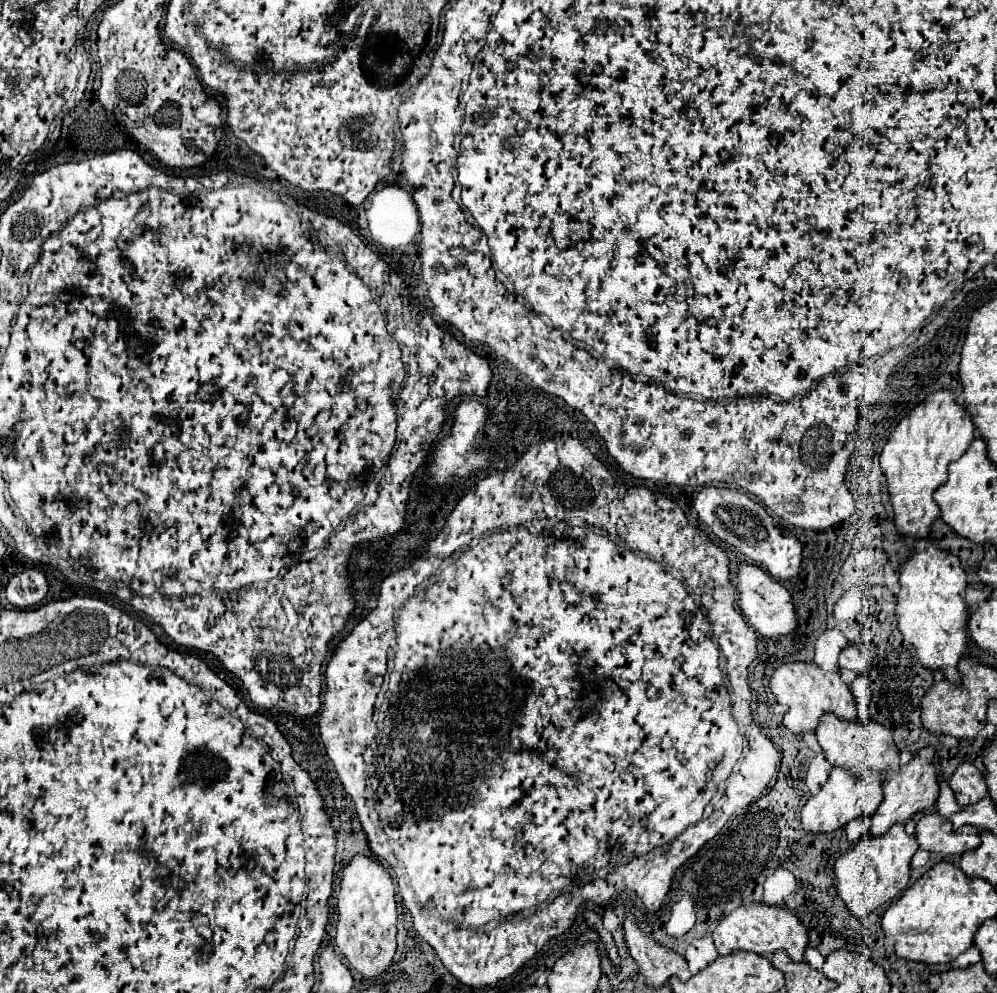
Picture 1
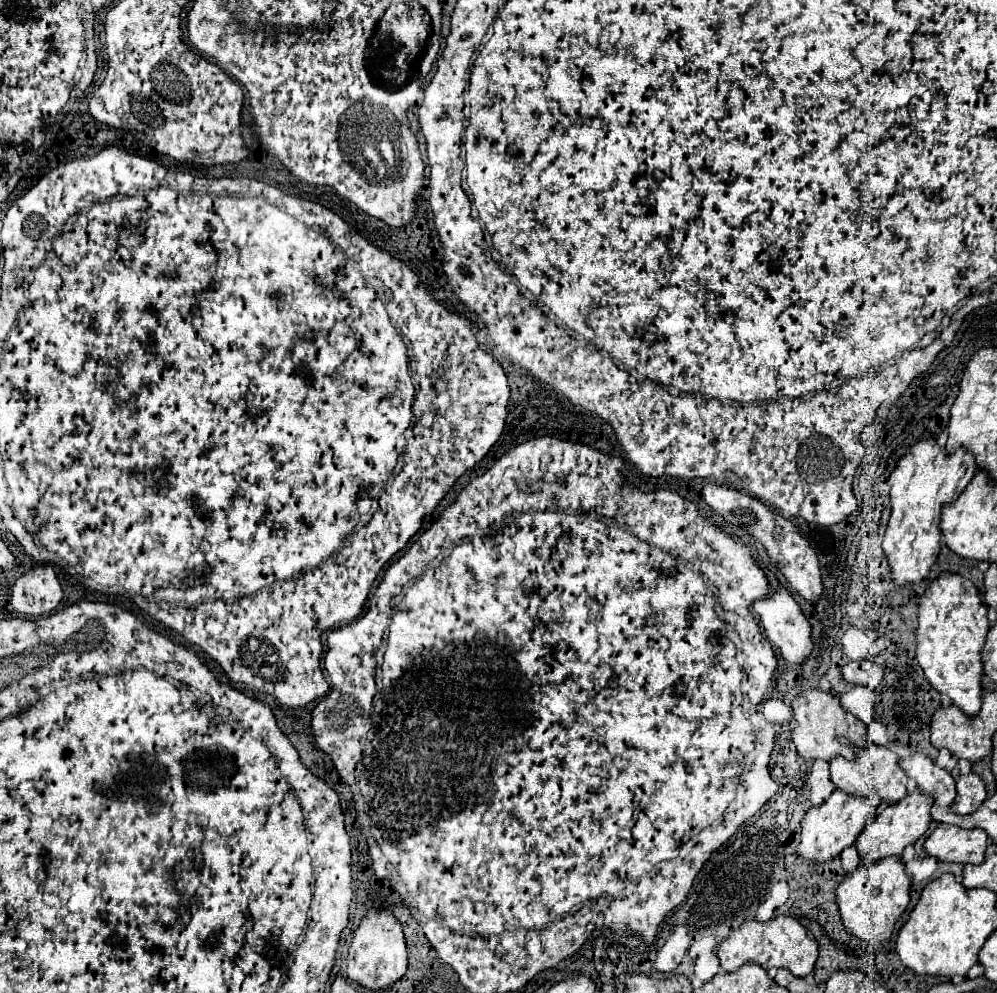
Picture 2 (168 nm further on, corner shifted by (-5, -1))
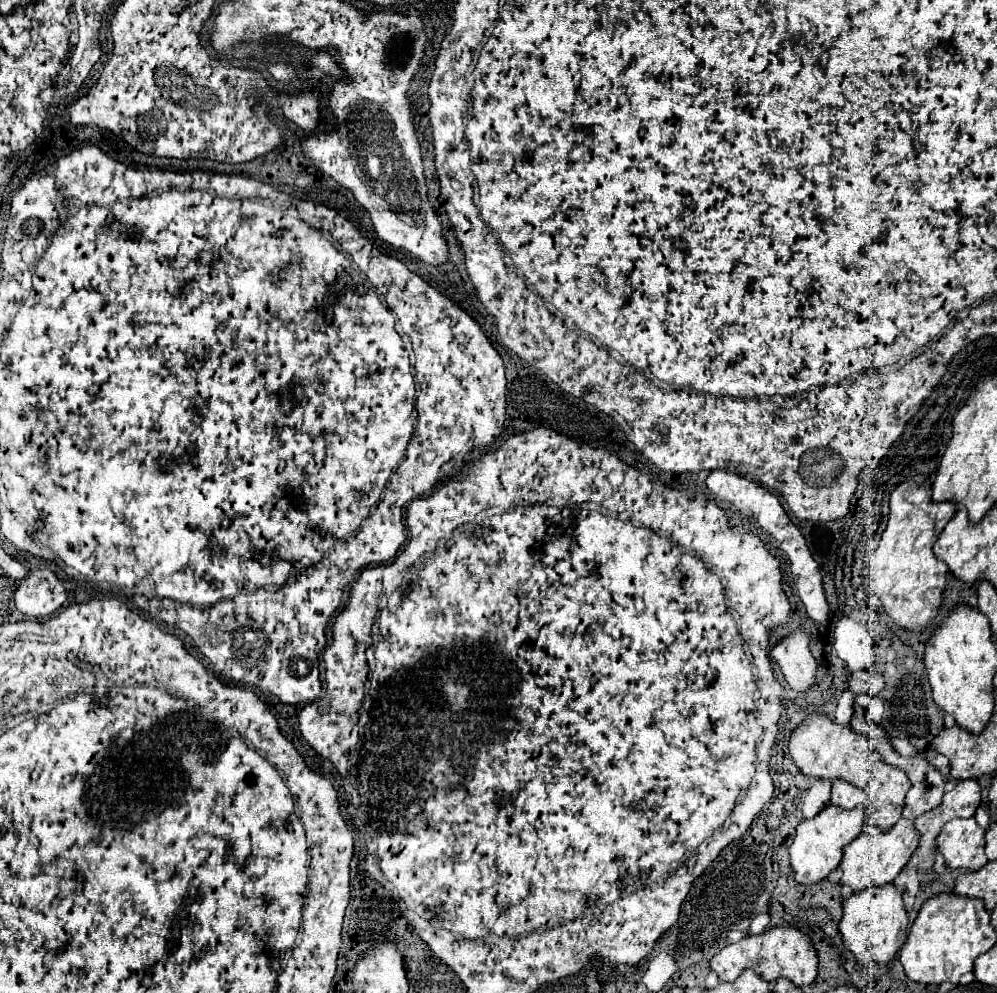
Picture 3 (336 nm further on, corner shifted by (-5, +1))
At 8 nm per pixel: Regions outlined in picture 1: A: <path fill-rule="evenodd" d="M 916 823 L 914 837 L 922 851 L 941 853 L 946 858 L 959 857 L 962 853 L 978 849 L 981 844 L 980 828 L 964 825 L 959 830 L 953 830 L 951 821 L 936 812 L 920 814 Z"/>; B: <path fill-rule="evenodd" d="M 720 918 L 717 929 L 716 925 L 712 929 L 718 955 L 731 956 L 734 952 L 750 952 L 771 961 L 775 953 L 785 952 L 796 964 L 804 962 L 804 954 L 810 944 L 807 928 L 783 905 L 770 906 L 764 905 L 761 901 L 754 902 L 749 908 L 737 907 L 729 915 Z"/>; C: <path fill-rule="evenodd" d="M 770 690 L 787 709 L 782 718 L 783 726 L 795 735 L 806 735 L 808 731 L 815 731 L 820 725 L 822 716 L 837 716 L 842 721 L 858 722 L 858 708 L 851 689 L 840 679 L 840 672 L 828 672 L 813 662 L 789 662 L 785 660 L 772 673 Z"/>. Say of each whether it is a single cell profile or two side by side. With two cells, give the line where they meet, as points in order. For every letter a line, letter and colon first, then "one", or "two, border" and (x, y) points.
A: one
B: one
C: one

